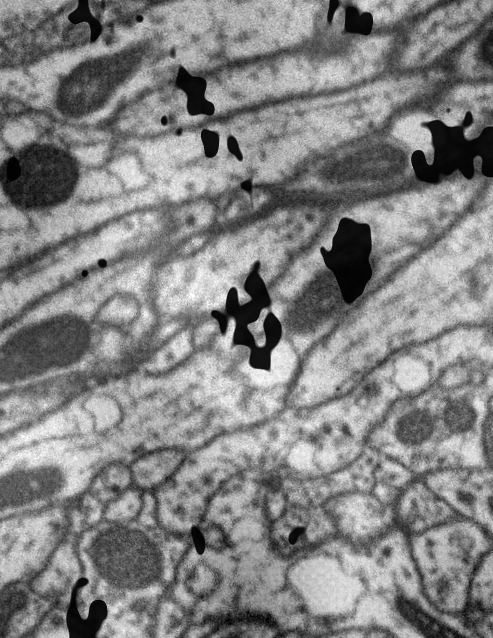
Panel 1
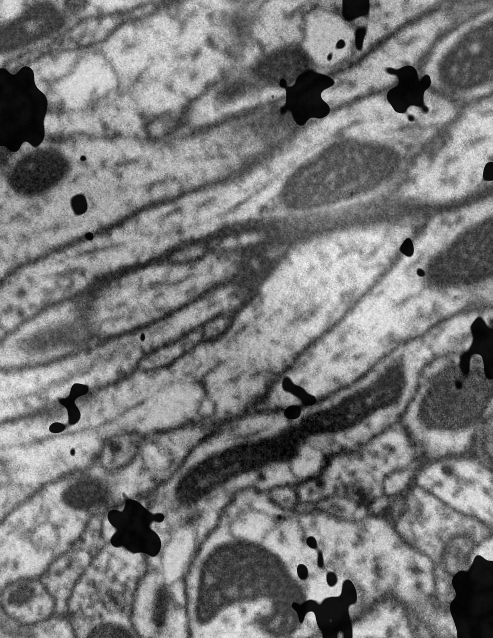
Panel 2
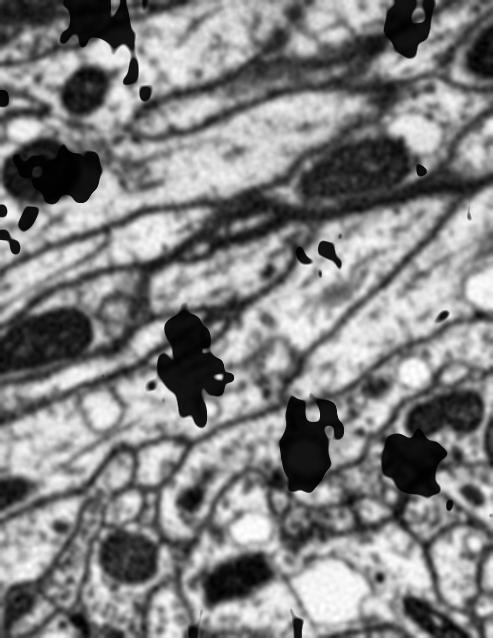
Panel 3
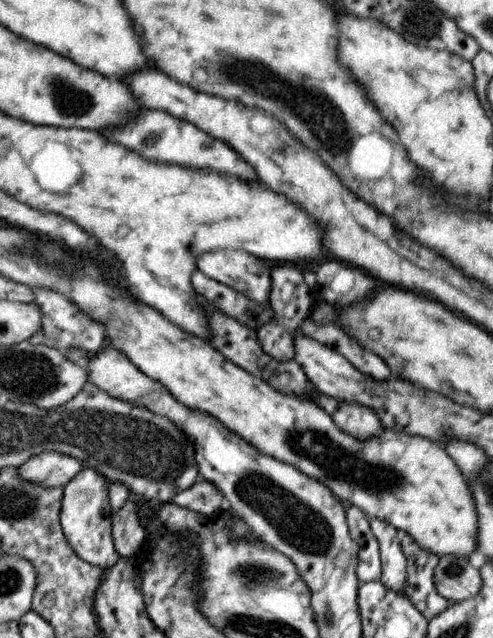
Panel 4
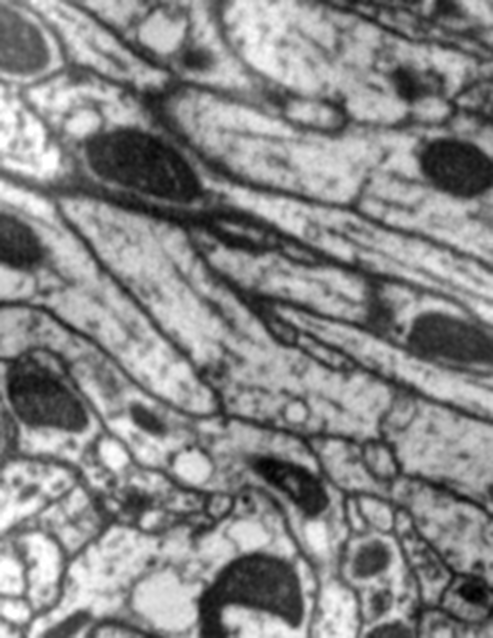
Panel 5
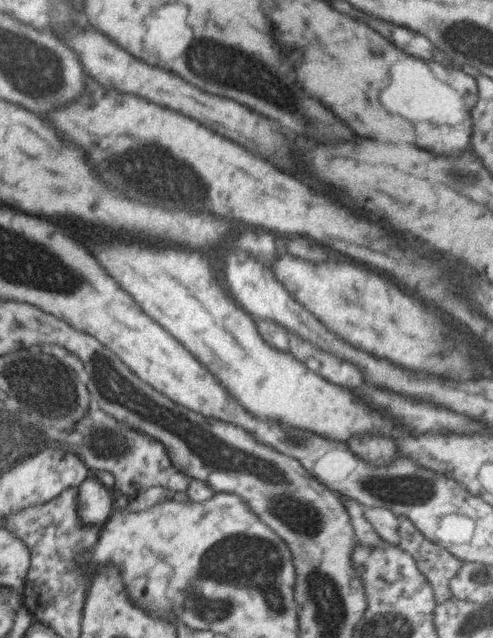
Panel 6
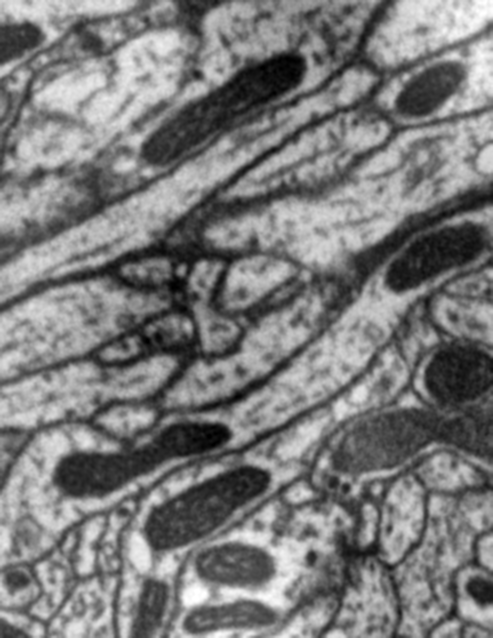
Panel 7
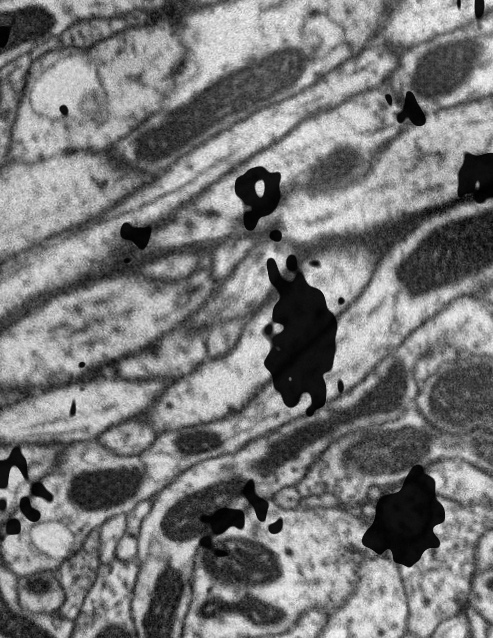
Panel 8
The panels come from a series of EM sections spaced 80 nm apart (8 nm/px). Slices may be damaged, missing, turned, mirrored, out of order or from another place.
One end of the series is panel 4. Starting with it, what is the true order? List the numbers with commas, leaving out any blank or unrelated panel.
4, 7, 8, 6, 2, 5, 3, 1

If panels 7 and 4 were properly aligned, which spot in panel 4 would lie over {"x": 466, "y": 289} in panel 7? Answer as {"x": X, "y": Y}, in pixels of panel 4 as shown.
{"x": 4, "y": 295}

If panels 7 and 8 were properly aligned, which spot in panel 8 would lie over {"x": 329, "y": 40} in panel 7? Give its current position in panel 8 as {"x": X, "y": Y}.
{"x": 328, "y": 34}

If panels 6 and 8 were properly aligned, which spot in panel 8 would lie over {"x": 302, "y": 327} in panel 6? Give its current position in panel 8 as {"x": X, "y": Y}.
{"x": 194, "y": 333}

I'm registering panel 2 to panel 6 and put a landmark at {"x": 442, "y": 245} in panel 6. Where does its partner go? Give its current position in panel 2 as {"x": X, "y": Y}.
{"x": 51, "y": 246}

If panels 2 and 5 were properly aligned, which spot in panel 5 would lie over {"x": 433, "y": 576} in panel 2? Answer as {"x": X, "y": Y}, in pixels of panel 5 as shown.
{"x": 66, "y": 582}

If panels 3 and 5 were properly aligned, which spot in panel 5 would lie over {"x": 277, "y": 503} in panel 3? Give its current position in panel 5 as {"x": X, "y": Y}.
{"x": 223, "y": 511}

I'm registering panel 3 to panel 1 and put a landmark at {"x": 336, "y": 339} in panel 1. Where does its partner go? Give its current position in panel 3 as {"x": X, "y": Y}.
{"x": 338, "y": 340}

